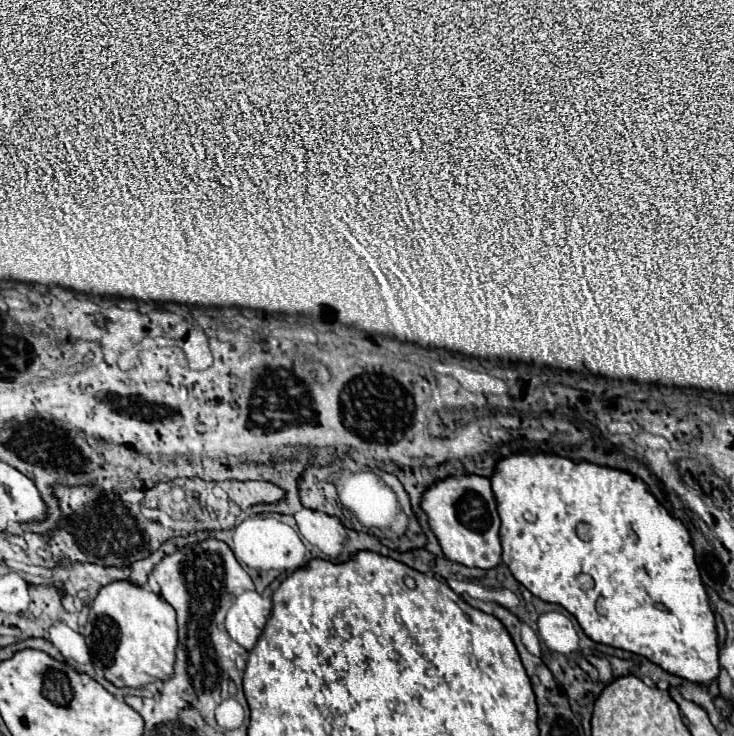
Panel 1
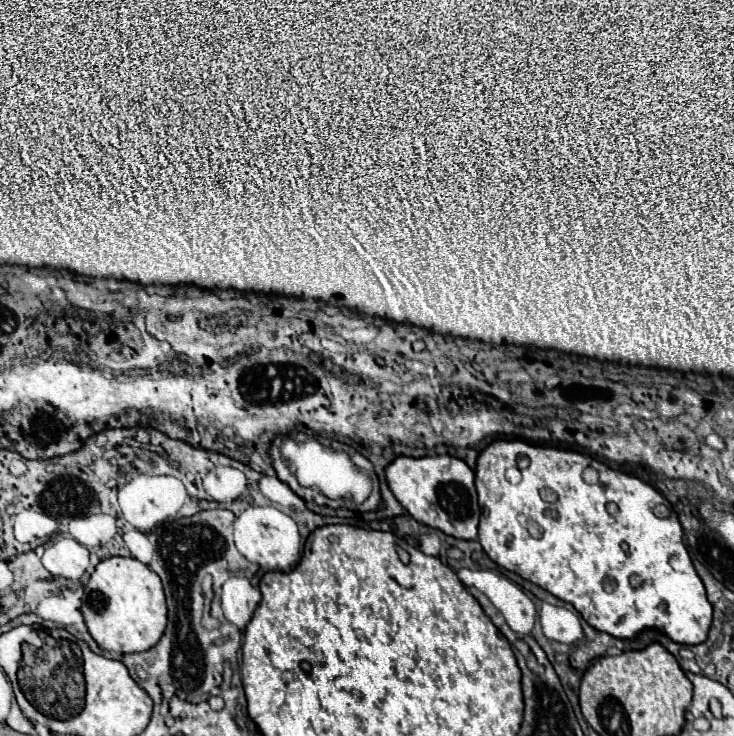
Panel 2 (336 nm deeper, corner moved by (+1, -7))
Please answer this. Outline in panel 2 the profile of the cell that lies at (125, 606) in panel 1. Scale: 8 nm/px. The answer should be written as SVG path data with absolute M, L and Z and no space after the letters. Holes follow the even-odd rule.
M110 557L96 565L90 581L84 587L80 611L84 615L84 623L90 631L90 635L98 643L98 647L104 651L118 651L122 655L144 653L144 651L152 649L162 639L162 635L166 631L166 621L168 621L168 609L166 609L166 599L164 599L164 589L162 589L160 577L132 557Z

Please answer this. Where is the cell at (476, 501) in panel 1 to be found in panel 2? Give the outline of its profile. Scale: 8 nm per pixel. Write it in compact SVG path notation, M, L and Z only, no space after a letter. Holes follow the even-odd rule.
M444 455L442 459L398 457L386 467L386 479L394 497L418 523L462 541L478 539L480 505L474 487L474 471L464 461L450 455ZM452 497L458 497L458 503L452 503Z

